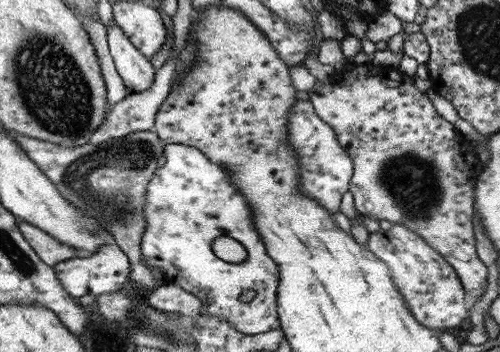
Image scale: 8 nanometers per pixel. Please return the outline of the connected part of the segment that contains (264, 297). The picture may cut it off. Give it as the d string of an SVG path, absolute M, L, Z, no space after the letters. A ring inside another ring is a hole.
M179 143L165 144L163 157L165 163L155 168L145 186L145 202L143 202L145 232L141 234L139 242L140 253L145 260L144 265L159 269L160 283L177 285L186 293L197 297L203 315L217 317L217 320L226 322L242 335L258 335L280 328L275 296L278 281L277 267L267 255L263 241L259 239L253 227L247 199L237 191L233 183L229 183L227 169L221 163L211 163L199 149ZM221 236L230 237L243 246L246 259L242 263L226 263L213 255L211 242ZM243 290L253 290L255 297L247 303L241 303L239 296Z

